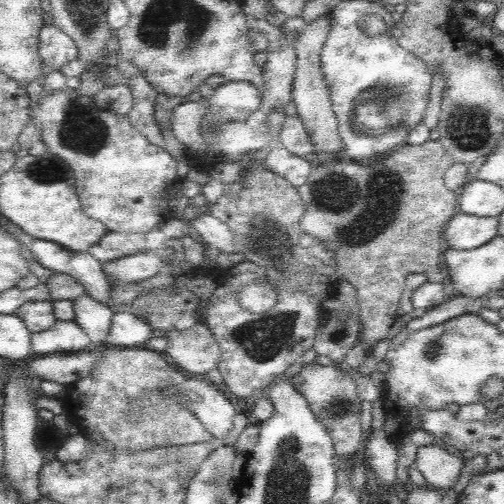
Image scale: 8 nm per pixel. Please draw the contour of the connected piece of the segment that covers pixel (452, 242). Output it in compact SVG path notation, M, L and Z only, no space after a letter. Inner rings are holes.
M456 213L446 224L443 237L449 248L470 250L490 242L498 235L498 217Z

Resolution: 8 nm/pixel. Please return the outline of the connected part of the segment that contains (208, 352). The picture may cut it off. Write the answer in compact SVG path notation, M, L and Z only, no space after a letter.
M195 322L186 330L168 330L166 354L184 372L206 374L218 367L220 345L206 323Z

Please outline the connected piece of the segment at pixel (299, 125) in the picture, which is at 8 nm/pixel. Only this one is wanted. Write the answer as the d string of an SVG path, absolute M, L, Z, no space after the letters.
M285 116L284 126L280 128L278 138L282 147L297 157L312 159L314 155L314 143L310 134L306 131L303 121L296 116Z

